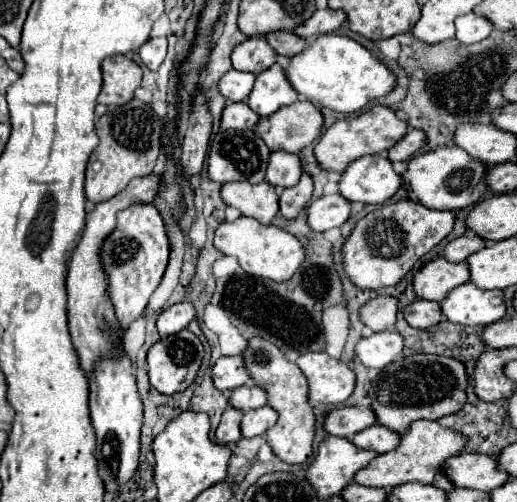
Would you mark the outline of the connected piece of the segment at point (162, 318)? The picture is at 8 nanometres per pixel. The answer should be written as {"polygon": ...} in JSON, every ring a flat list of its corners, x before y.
{"polygon":[[180,302,174,304,170,308,166,308,160,316,158,316,158,332,162,336,168,334,178,334,180,330,184,330,192,320,196,318,196,310,190,302]]}

